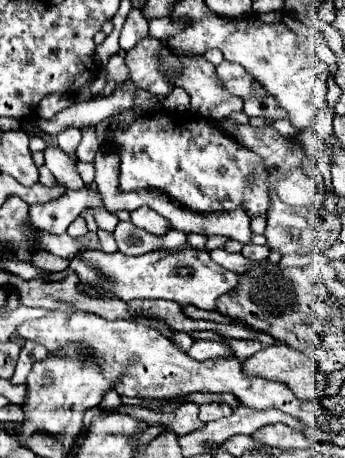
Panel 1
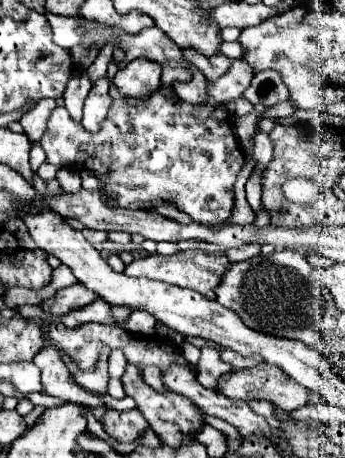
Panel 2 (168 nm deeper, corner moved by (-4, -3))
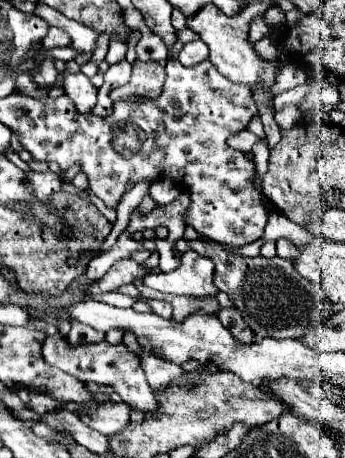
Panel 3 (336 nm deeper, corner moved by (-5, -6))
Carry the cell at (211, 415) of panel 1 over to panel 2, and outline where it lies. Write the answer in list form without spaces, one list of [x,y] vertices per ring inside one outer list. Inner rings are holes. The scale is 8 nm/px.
[[[202,349],[198,369],[198,383],[206,389],[216,389],[220,377],[226,375],[232,367],[218,359],[218,349]]]

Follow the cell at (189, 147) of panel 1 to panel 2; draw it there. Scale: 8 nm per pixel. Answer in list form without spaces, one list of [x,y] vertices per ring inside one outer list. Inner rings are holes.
[[[242,59],[232,61],[228,73],[208,83],[210,101],[204,105],[168,101],[160,91],[152,93],[148,101],[138,107],[114,101],[96,135],[88,135],[80,123],[70,119],[64,107],[56,107],[40,139],[46,151],[46,163],[58,167],[78,165],[94,171],[114,207],[154,209],[160,207],[160,203],[172,203],[196,223],[218,225],[232,213],[234,183],[246,161],[228,123],[226,103],[242,95],[252,75],[248,63]]]

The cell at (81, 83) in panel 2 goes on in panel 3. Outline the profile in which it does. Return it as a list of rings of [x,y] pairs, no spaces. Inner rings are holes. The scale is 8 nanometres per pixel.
[[[65,72],[63,88],[65,88],[65,94],[75,102],[79,112],[91,112],[93,110],[97,90],[95,90],[95,86],[89,82],[89,78],[85,74]]]

